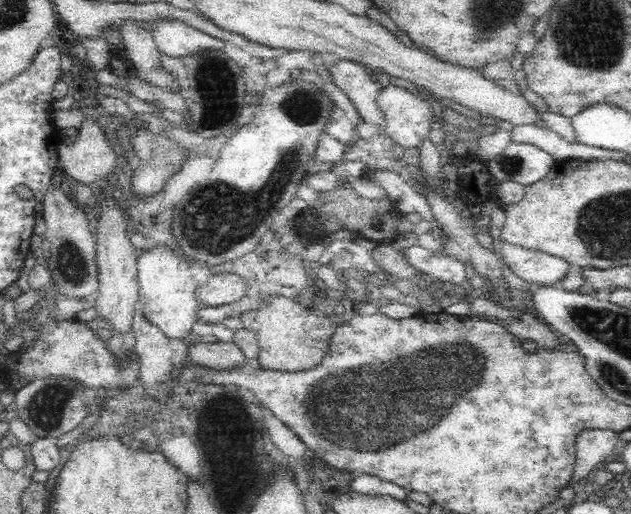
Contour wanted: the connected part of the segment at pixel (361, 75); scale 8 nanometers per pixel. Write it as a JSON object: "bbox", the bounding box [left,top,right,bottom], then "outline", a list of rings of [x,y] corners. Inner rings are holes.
{"bbox":[327,60,385,126],"outline":[[[341,60],[327,70],[334,83],[352,100],[359,118],[383,126],[383,117],[375,101],[385,81],[375,76],[366,66],[351,60]]]}

